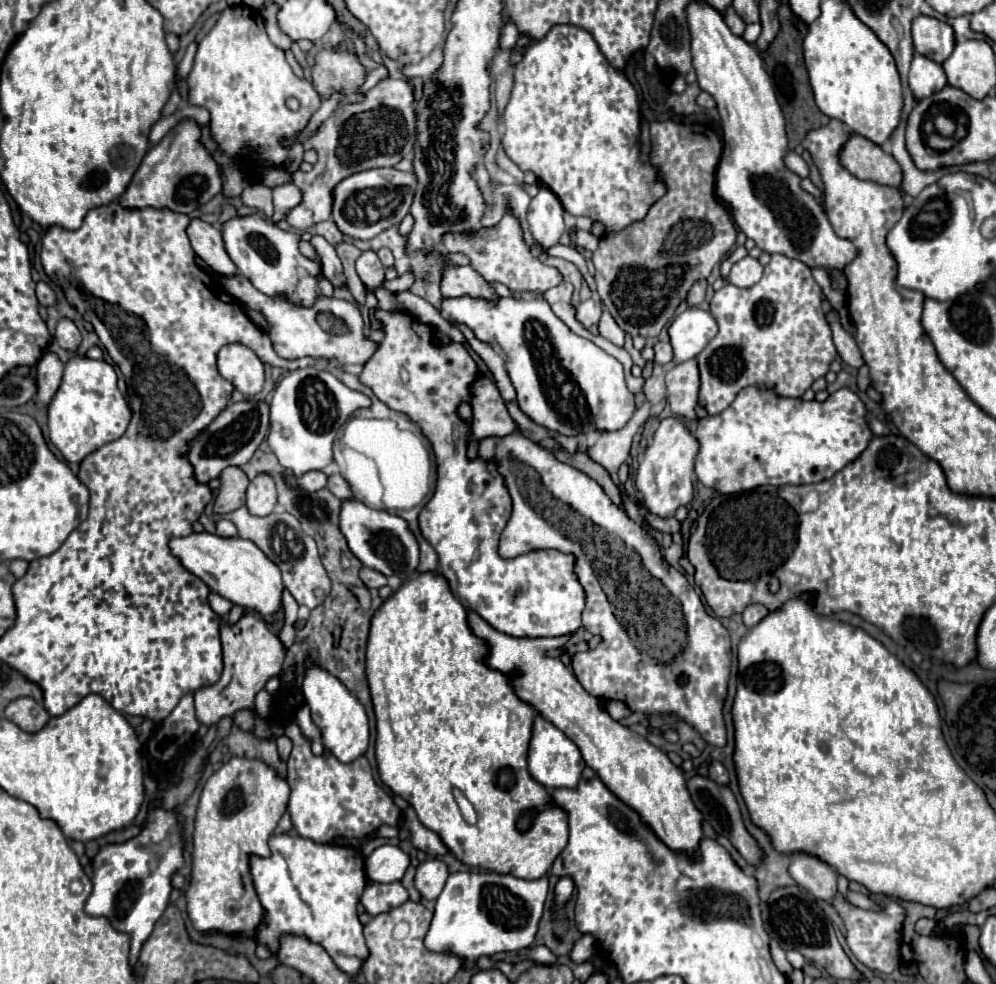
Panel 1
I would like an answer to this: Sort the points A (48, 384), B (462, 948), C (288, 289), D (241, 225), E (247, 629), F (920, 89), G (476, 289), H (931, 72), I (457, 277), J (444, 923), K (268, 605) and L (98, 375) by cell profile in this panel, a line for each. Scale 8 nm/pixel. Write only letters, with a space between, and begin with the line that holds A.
A
B J
C D
E
F H
G I
K
L

